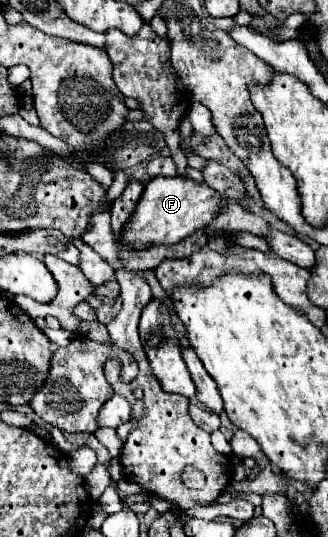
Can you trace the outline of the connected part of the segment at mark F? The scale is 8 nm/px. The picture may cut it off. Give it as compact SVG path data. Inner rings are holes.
M181 176L151 178L145 184L145 190L133 216L129 218L129 222L121 232L121 242L129 250L143 250L153 244L163 244L163 246L177 244L183 238L191 236L193 232L205 228L219 212L221 202L223 198L207 184L199 184L189 178L185 180Z

